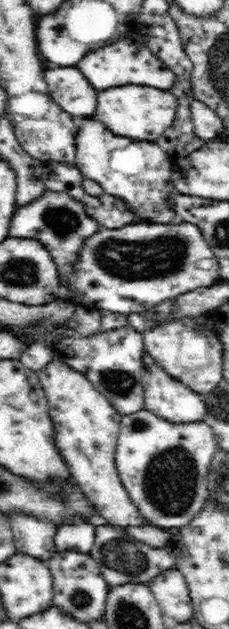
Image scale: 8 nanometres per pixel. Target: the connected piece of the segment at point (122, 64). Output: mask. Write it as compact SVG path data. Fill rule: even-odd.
M128 31L114 43L92 51L90 55L84 57L84 63L76 65L76 68L80 67L79 70L88 78L88 82L98 91L120 87L122 84L148 84L150 87L166 91L172 89L176 83L176 74L172 68L166 66L150 51L150 48L146 47L146 44L136 41L132 35L134 33Z

